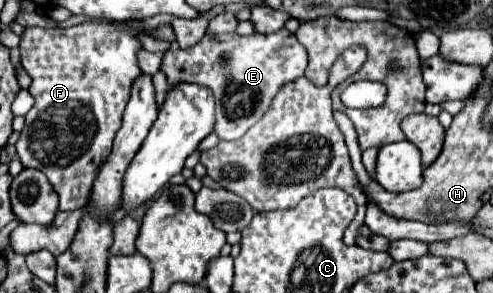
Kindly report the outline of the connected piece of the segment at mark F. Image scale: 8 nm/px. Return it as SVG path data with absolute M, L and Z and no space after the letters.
M92 22L90 24L78 24L72 28L24 28L24 34L20 36L20 54L22 54L20 62L22 62L24 70L28 72L28 76L32 78L30 94L34 96L34 106L26 114L26 126L24 126L20 140L16 144L16 152L18 152L18 158L24 164L24 168L38 168L46 174L46 178L50 180L50 184L54 186L54 190L60 196L60 210L76 210L78 206L86 206L86 202L92 196L94 180L96 180L102 164L108 160L114 136L120 130L122 114L124 114L124 108L126 108L128 98L130 98L130 86L132 86L134 78L140 74L140 68L136 62L138 48L140 48L140 42L136 38L136 30L132 30L128 26L110 26L110 24L92 24Z

